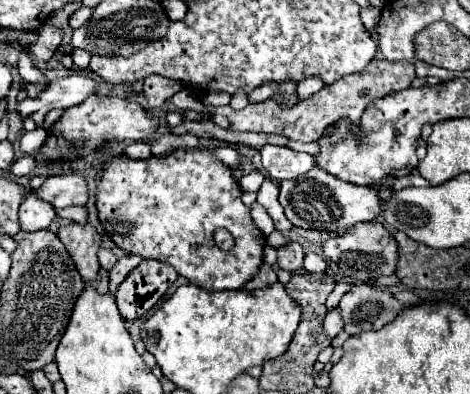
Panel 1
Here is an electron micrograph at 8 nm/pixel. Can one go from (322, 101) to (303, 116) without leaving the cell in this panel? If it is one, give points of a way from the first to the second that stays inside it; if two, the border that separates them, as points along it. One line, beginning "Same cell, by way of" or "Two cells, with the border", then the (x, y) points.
Same cell, by way of (317, 116)

